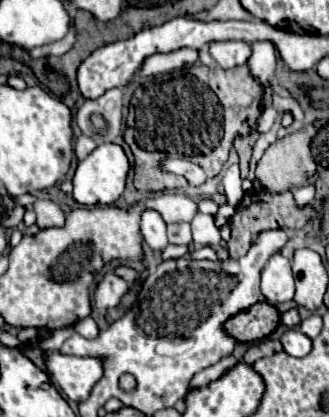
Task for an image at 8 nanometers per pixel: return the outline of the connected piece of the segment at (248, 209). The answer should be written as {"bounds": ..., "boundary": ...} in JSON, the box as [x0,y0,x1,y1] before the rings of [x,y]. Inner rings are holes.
{"bounds":[227,190,313,259],"boundary":[[[251,190],[245,192],[243,201],[239,203],[235,215],[231,217],[231,239],[227,243],[229,253],[233,259],[243,257],[243,253],[247,253],[247,249],[255,243],[255,237],[259,237],[259,233],[267,231],[267,229],[301,229],[305,227],[305,223],[313,217],[313,207],[307,205],[305,209],[297,209],[293,195],[289,191],[279,193],[279,195],[271,195],[265,190]]]}

